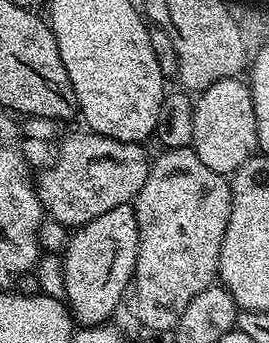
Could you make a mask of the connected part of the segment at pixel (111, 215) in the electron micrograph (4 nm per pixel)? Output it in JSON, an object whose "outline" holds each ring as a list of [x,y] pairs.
{"outline":[[[132,204],[114,206],[102,218],[82,225],[69,235],[62,251],[64,300],[77,325],[95,326],[113,319],[112,311],[133,283],[137,258],[138,222]]]}

